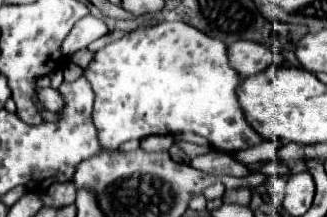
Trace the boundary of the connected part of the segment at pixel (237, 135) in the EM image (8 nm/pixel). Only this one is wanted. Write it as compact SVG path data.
M182 20L160 22L148 30L128 32L124 38L98 50L84 74L96 92L92 120L96 124L100 144L106 150L116 150L120 144L134 138L142 140L152 134L174 136L178 132L194 132L204 136L212 148L230 154L264 142L264 138L248 124L240 108L238 88L244 78L230 68L228 44L206 36Z

